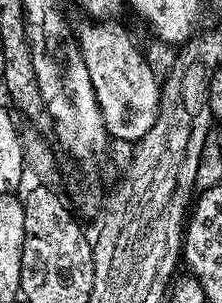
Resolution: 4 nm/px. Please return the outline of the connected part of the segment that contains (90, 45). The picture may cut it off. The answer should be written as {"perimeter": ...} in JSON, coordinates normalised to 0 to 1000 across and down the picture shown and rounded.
{"perimeter":[[[374,66],[347,86],[356,168],[383,198],[383,224],[401,224],[401,264],[419,264],[419,290],[437,317],[437,343],[455,356],[455,383],[473,396],[473,422],[505,459],[604,475],[626,465],[716,380],[716,314],[725,284],[712,267],[680,271],[680,218],[662,205],[626,205],[626,178],[608,168],[608,139],[527,86],[509,66]]]}

